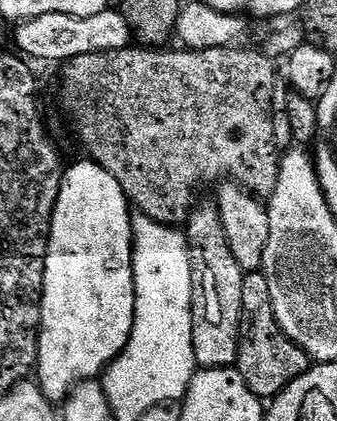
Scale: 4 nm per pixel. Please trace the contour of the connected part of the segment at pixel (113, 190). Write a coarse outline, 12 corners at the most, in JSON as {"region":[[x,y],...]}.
{"region":[[62,175],[36,383],[97,379],[134,320],[132,207],[116,176]]}

